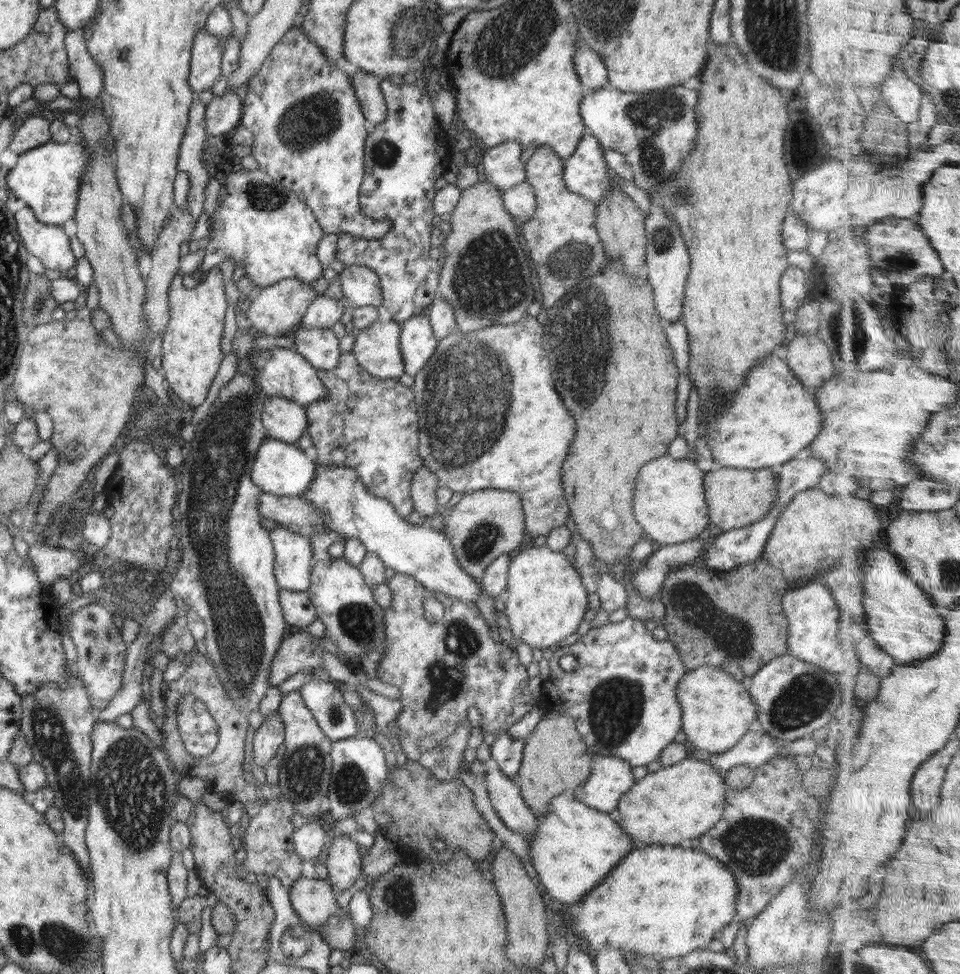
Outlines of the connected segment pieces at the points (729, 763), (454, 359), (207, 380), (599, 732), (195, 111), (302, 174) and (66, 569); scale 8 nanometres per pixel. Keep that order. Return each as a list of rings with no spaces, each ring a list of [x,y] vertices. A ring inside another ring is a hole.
[[[748,731],[740,737],[735,745],[721,753],[707,753],[695,751],[692,757],[706,760],[713,764],[719,772],[726,773],[735,766],[749,766],[756,768],[766,764],[781,749],[784,742],[772,738],[763,731]]]
[[[524,314],[522,322],[516,324],[492,325],[470,333],[456,330],[438,342],[436,352],[415,379],[412,389],[419,418],[418,450],[423,465],[436,475],[440,487],[462,493],[486,489],[517,492],[525,516],[525,534],[532,538],[547,537],[552,529],[565,524],[570,514],[563,497],[562,463],[576,424],[554,388],[542,346],[542,326],[536,318]]]
[[[175,275],[172,279],[169,290],[168,312],[169,322],[165,329],[164,338],[162,338],[162,369],[165,383],[182,402],[195,408],[204,402],[220,370],[220,364],[223,361],[221,350],[221,339],[225,326],[225,314],[228,308],[226,297],[224,297],[225,283],[220,282],[202,282],[195,288],[184,288],[182,275]]]
[[[627,616],[621,621],[616,621],[616,623],[609,622],[607,624],[601,625],[600,627],[592,627],[587,634],[582,635],[578,641],[570,646],[556,646],[553,651],[553,655],[550,659],[551,673],[548,675],[546,680],[543,680],[543,685],[541,686],[541,695],[536,700],[544,712],[554,712],[561,715],[569,716],[575,722],[575,727],[577,728],[578,734],[581,735],[584,744],[589,746],[591,752],[597,752],[604,756],[616,756],[628,762],[629,766],[647,766],[650,762],[654,762],[656,758],[661,755],[662,750],[665,746],[668,746],[676,734],[681,732],[681,706],[679,700],[676,698],[676,687],[678,681],[684,676],[687,668],[683,665],[680,660],[680,655],[677,652],[677,648],[670,642],[666,640],[658,640],[652,632],[648,631],[644,626],[644,621],[638,620],[637,618],[632,618]],[[564,654],[573,654],[578,660],[578,667],[566,673],[563,671],[558,660]]]
[[[194,93],[194,102],[188,113],[188,124],[182,137],[177,158],[177,172],[185,172],[190,181],[187,196],[187,211],[197,221],[204,208],[204,188],[210,178],[208,168],[202,164],[205,131],[205,106],[200,102],[199,93]]]
[[[292,26],[288,32],[272,47],[267,54],[266,60],[261,64],[259,71],[249,80],[247,84],[246,98],[244,98],[244,106],[239,125],[242,125],[252,131],[253,142],[251,144],[252,156],[258,162],[258,168],[269,174],[276,182],[279,182],[284,188],[290,189],[296,193],[296,196],[305,202],[306,206],[312,209],[316,220],[323,230],[323,234],[330,233],[350,233],[357,237],[372,240],[382,238],[389,229],[388,222],[377,222],[373,218],[363,215],[360,210],[359,196],[360,187],[364,178],[364,145],[367,134],[366,119],[360,103],[356,99],[356,95],[351,83],[351,76],[335,64],[330,64],[324,56],[323,50],[315,43],[309,40],[303,33],[301,28]]]
[[[44,542],[29,546],[28,562],[34,564],[40,587],[48,591],[55,580],[70,578],[80,568],[82,553],[64,548],[51,547]]]

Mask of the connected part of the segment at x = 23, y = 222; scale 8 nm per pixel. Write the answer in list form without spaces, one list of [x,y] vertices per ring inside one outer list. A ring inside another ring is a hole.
[[[28,205],[14,213],[14,216],[19,235],[30,255],[39,258],[46,269],[58,270],[63,275],[73,274],[78,261],[62,225],[40,222]]]

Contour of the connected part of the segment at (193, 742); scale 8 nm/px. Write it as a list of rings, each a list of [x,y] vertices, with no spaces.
[[[188,693],[180,697],[175,710],[177,733],[181,736],[186,752],[192,756],[208,756],[217,748],[219,728],[207,706]]]

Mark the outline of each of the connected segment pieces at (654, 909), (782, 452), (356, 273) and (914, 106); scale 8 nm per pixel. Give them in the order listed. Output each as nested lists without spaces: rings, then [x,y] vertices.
[[[644,845],[628,852],[601,881],[589,890],[581,902],[568,908],[573,912],[568,929],[576,937],[586,940],[592,950],[600,950],[609,944],[622,952],[637,952],[643,956],[662,958],[681,957],[696,949],[708,949],[710,942],[719,936],[724,926],[739,920],[736,912],[737,882],[733,874],[714,857],[684,849],[678,845]]]
[[[774,352],[764,358],[759,358],[754,368],[750,368],[744,380],[744,388],[740,388],[726,402],[726,408],[716,415],[714,422],[708,428],[705,428],[705,435],[706,444],[712,451],[713,458],[723,467],[754,470],[777,468],[787,460],[796,457],[796,454],[809,448],[821,428],[822,416],[814,393],[803,389],[803,384],[801,385],[787,366],[781,352]]]
[[[353,264],[339,274],[343,296],[354,307],[383,304],[381,282],[377,273],[363,264]]]
[[[901,62],[891,74],[892,78],[882,84],[881,91],[885,102],[894,110],[894,116],[904,122],[918,122],[923,110],[924,90],[920,84],[908,76]]]

